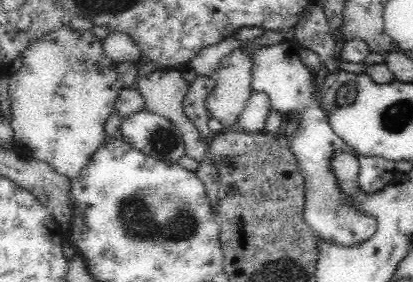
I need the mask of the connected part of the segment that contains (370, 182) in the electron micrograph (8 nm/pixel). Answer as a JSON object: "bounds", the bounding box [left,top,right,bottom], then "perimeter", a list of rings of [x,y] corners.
{"bounds":[355,153,397,198],"perimeter":[[[357,153],[355,156],[358,159],[358,188],[371,198],[379,196],[397,172],[395,162],[379,156],[369,157]]]}

